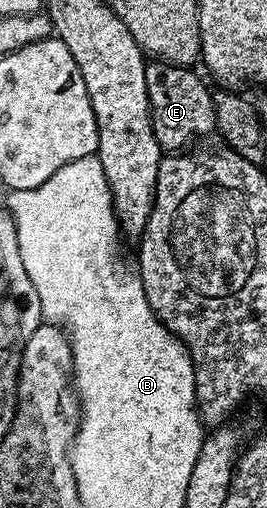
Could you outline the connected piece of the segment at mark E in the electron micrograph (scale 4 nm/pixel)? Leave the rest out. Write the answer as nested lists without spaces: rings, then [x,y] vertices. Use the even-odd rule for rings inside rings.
[[[158,59],[152,60],[150,64],[148,64],[147,70],[145,71],[145,87],[147,88],[147,94],[149,95],[149,103],[151,104],[151,126],[153,127],[153,131],[155,132],[155,137],[159,140],[159,148],[163,151],[179,151],[184,148],[183,145],[186,141],[191,141],[195,136],[198,135],[199,129],[209,129],[209,131],[215,129],[215,108],[213,107],[213,103],[211,102],[211,98],[213,96],[212,90],[207,90],[207,85],[202,81],[201,78],[195,74],[196,70],[191,67],[184,67],[182,65],[169,65],[166,61],[160,61]]]

